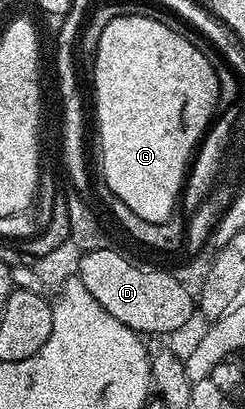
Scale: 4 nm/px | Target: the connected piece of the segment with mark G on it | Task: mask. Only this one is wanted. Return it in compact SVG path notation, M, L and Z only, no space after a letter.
M120 16L100 32L98 47L94 53L94 110L98 113L98 142L102 145L102 178L111 190L114 198L119 198L135 213L136 218L170 218L176 214L174 205L179 205L180 195L184 190L184 179L192 162L196 147L202 142L218 105L218 81L212 64L199 49L194 48L185 33L172 32L167 24L152 20L148 16Z

